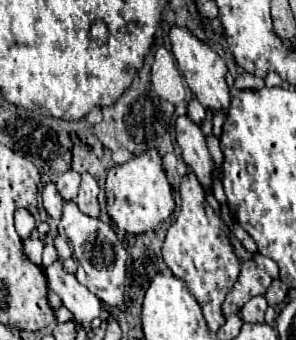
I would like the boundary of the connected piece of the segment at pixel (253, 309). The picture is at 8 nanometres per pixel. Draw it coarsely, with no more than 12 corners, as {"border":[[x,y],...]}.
{"border":[[250,299],[240,315],[246,323],[264,321],[266,299]]}

